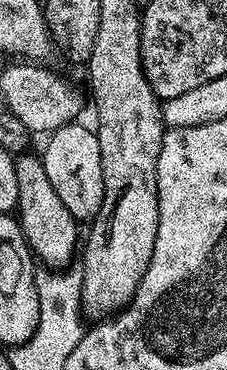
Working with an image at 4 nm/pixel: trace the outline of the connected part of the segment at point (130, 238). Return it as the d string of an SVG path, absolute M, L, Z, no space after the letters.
M141 26L135 30L129 30L128 33L117 34L113 37L105 37L105 45L101 45L98 37L93 44L93 50L87 62L89 68L89 85L93 88L93 105L97 108L97 125L95 124L95 132L97 142L99 143L99 155L101 156L101 166L103 167L103 203L101 210L96 217L92 218L89 229L89 238L84 238L83 252L80 254L81 262L81 312L86 318L89 317L105 317L116 314L118 311L124 310L129 304L129 300L135 295L135 291L141 282L141 276L147 271L147 263L151 259L151 251L155 243L155 235L157 234L157 152L161 146L163 136L163 115L159 109L159 98L153 93L153 89L146 83L145 74L141 70Z

